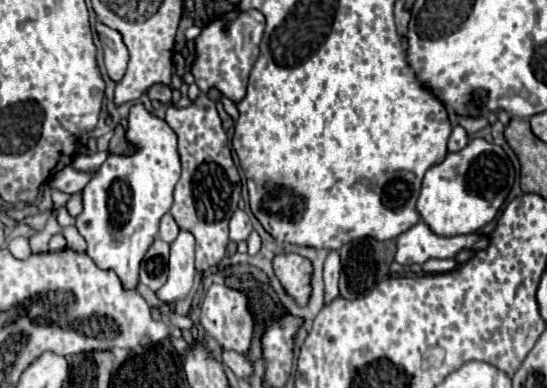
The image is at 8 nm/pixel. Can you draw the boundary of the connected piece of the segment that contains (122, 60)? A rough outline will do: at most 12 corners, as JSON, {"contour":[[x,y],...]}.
{"contour":[[96,23],[106,71],[114,83],[124,77],[128,51],[118,31]]}

